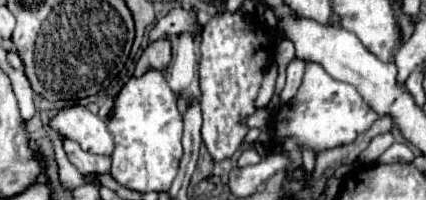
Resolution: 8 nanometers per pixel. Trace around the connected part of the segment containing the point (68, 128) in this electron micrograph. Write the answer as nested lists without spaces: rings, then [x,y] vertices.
[[[84,106],[60,110],[52,120],[52,130],[62,134],[64,138],[76,138],[86,152],[102,156],[114,154],[114,138],[108,132],[106,122]]]

